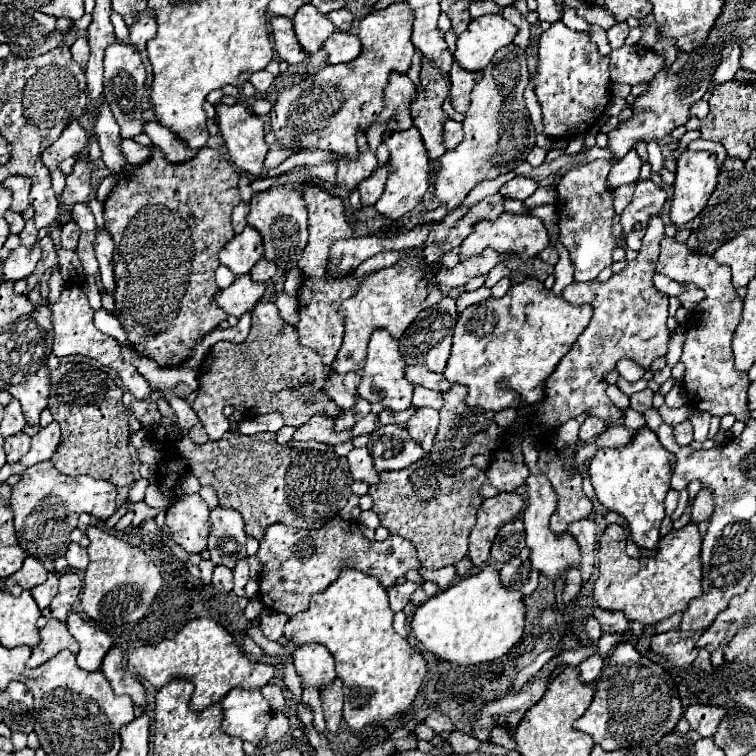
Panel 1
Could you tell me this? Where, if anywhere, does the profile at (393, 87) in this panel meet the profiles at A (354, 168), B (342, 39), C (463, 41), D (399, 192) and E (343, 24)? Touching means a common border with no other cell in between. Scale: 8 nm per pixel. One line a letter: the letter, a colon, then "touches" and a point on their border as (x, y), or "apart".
A: touches (367, 143)
B: apart
C: apart
D: touches (395, 130)
E: apart

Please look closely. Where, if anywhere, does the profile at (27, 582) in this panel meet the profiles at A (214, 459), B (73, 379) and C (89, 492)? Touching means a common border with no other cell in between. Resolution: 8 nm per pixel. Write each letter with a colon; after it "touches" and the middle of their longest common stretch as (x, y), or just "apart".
A: apart
B: apart
C: touches (35, 559)

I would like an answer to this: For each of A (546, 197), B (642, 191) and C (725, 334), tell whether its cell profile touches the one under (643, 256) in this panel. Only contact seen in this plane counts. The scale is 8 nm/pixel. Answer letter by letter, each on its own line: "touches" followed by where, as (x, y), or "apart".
A: apart
B: touches (646, 229)
C: touches (658, 254)

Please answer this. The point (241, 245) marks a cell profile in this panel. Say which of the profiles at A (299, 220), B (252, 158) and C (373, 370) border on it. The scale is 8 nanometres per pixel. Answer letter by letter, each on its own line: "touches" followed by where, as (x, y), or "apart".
A: touches (260, 236)
B: apart
C: apart

